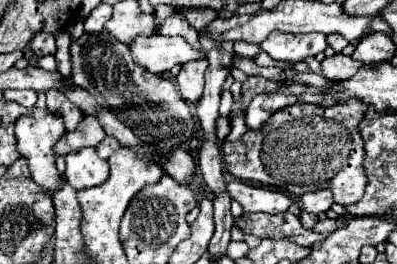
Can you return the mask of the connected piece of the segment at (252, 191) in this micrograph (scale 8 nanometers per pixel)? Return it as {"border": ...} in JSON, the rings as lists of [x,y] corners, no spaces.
{"border":[[[240,180],[228,182],[226,192],[230,194],[232,200],[240,202],[244,212],[280,214],[280,212],[286,212],[288,206],[292,204],[292,198],[284,192],[270,190],[270,188],[260,188],[260,186],[250,186],[250,184],[240,182]]]}

